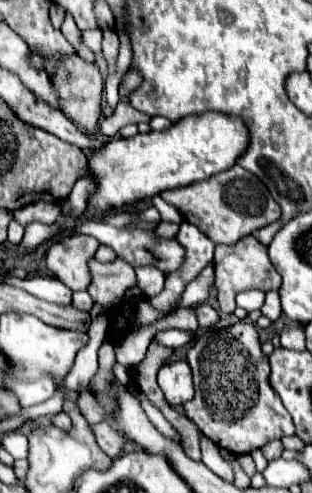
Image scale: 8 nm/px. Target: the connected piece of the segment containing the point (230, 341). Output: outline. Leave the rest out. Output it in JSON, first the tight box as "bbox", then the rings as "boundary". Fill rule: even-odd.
{"bbox":[183,323,293,455],"boundary":[[[251,323],[205,331],[187,351],[187,363],[193,371],[195,397],[183,405],[185,415],[215,445],[243,455],[261,449],[269,441],[293,435],[293,421],[279,393],[269,383],[269,361],[259,347],[259,337]]]}

